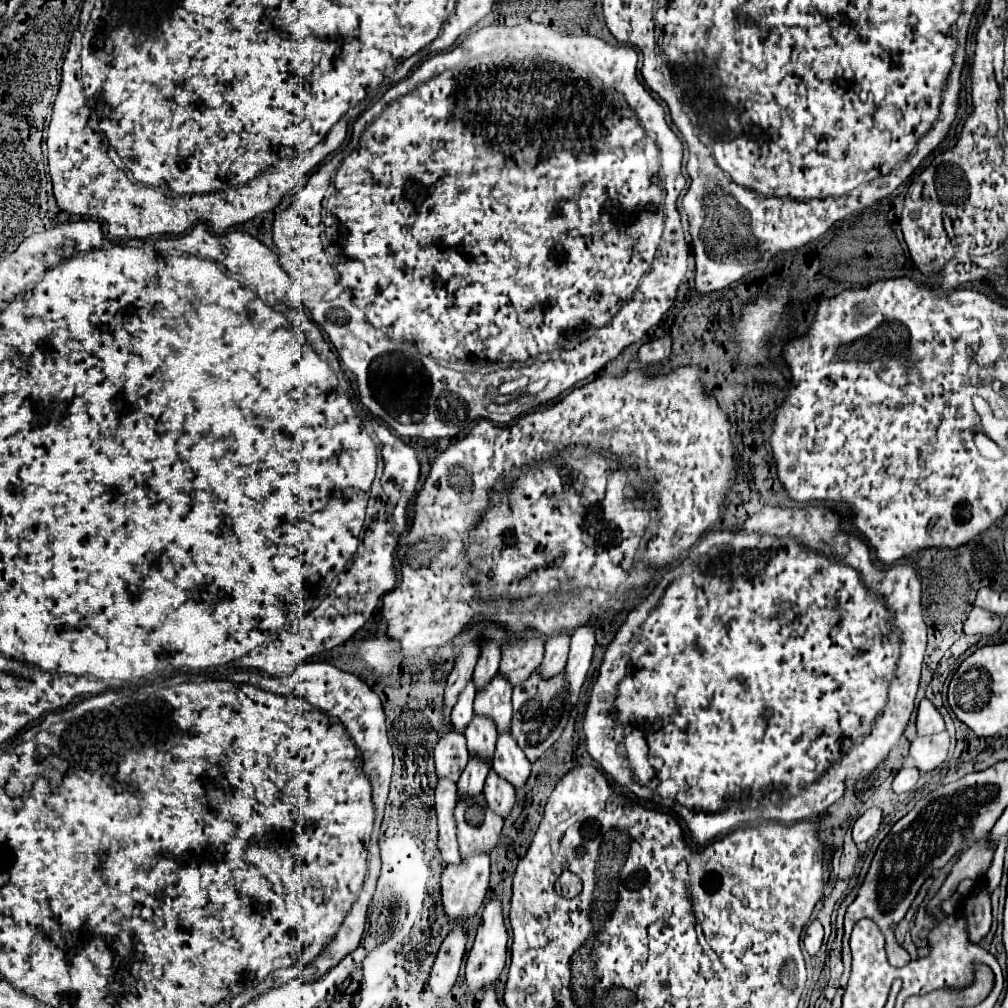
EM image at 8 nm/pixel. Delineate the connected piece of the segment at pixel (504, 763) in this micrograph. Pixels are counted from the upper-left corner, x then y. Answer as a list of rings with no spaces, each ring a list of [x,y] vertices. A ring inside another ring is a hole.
[[[510,730],[498,734],[494,752],[494,770],[506,778],[514,788],[520,788],[530,776],[530,762],[518,748]]]

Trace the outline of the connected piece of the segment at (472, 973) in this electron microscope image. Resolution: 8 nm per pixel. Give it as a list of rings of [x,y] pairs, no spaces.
[[[492,892],[490,902],[484,906],[482,922],[478,926],[474,946],[468,952],[468,960],[466,960],[466,984],[472,992],[482,992],[486,984],[492,984],[494,980],[498,980],[506,962],[506,942],[508,942],[508,928],[502,916],[502,900],[498,892]]]

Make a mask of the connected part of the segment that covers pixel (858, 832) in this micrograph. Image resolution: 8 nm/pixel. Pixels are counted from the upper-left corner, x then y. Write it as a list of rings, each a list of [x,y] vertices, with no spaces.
[[[874,806],[874,808],[866,810],[866,812],[856,820],[856,824],[854,824],[854,828],[852,828],[852,838],[854,838],[854,842],[860,844],[860,842],[870,840],[870,838],[878,832],[880,822],[882,822],[882,810],[880,810],[880,808]]]

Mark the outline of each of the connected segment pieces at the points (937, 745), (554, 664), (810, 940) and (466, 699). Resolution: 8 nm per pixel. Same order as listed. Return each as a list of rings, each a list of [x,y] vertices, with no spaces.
[[[946,730],[940,734],[916,738],[910,746],[910,756],[912,756],[916,768],[920,772],[934,770],[938,764],[942,764],[946,760],[948,744],[950,744],[950,736]]]
[[[552,634],[546,640],[546,654],[542,660],[542,676],[552,678],[560,670],[564,670],[566,656],[568,656],[570,634]]]
[[[814,920],[808,930],[806,930],[806,936],[804,936],[804,948],[810,956],[814,956],[822,946],[822,924],[818,920]]]
[[[468,680],[468,684],[464,686],[464,692],[460,692],[460,700],[456,700],[456,704],[452,706],[452,726],[456,732],[462,732],[466,728],[466,724],[472,720],[472,700],[476,694],[476,686],[474,680]]]

